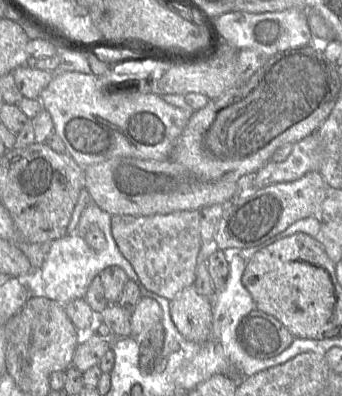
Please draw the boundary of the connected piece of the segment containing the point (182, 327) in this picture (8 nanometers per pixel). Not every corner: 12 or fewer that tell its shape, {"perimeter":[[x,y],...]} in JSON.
{"perimeter":[[194,285],[171,301],[170,314],[186,340],[204,343],[212,305]]}

